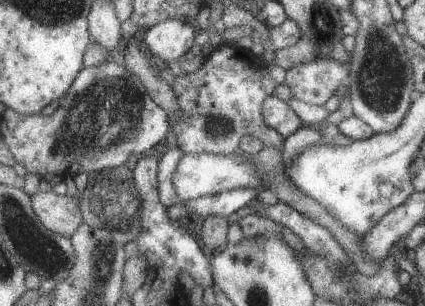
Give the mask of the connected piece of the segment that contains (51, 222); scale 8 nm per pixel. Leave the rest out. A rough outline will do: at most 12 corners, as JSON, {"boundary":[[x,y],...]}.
{"boundary":[[37,191],[44,226],[71,237],[84,223],[76,195]]}

